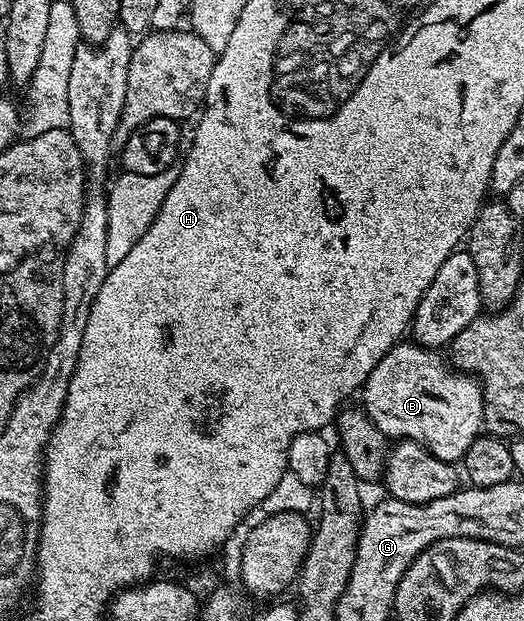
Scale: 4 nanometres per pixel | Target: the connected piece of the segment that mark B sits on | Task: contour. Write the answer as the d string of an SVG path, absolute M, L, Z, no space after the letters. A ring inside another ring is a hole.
M415 342L395 344L395 346L384 355L382 362L378 362L378 366L374 366L374 370L370 370L370 374L366 378L362 389L362 397L364 396L362 409L389 441L399 442L401 440L413 440L415 444L421 444L423 448L428 449L430 454L434 454L434 458L442 458L449 462L460 462L463 461L466 450L470 450L470 446L482 435L482 429L484 428L484 392L480 388L479 379L457 370L445 357L444 361L440 355L441 353L437 351L437 349L426 348L424 345Z

